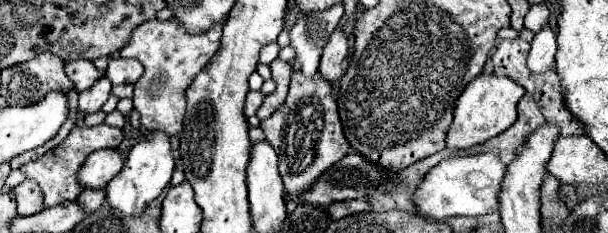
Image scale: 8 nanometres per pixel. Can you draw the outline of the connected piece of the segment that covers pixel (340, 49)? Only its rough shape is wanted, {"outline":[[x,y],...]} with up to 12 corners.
{"outline":[[336,28],[322,48],[320,72],[338,82],[348,42]]}

